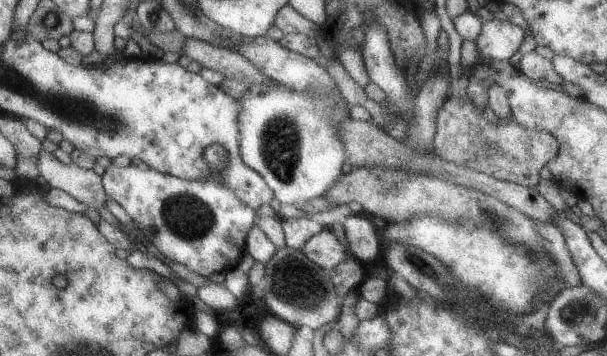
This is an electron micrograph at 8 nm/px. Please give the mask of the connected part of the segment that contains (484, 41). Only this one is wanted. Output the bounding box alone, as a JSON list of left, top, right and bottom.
[474,19,525,61]

